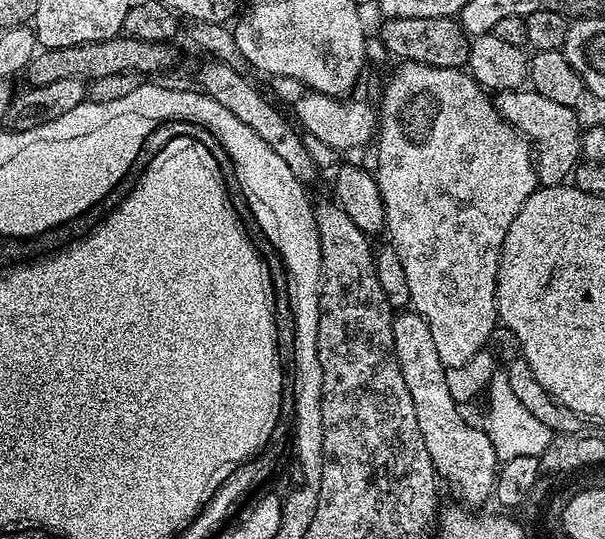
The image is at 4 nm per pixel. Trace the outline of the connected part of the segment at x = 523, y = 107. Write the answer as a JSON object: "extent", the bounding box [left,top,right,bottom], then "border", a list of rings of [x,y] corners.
{"extent":[497,90,581,185],"border":[[[534,90],[500,92],[497,107],[503,119],[533,145],[540,185],[564,183],[574,173],[575,165],[581,160],[581,127],[575,117],[576,109],[560,106]]]}

